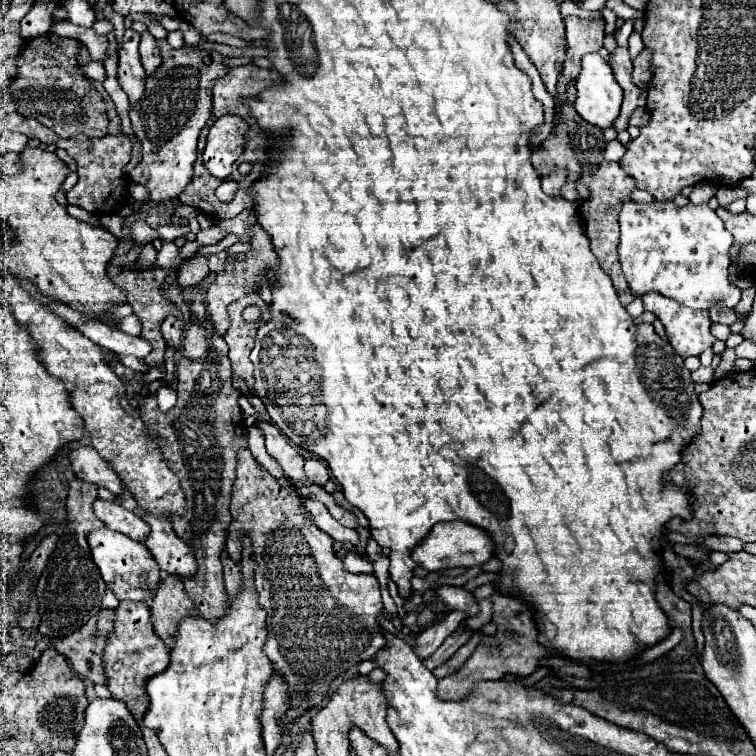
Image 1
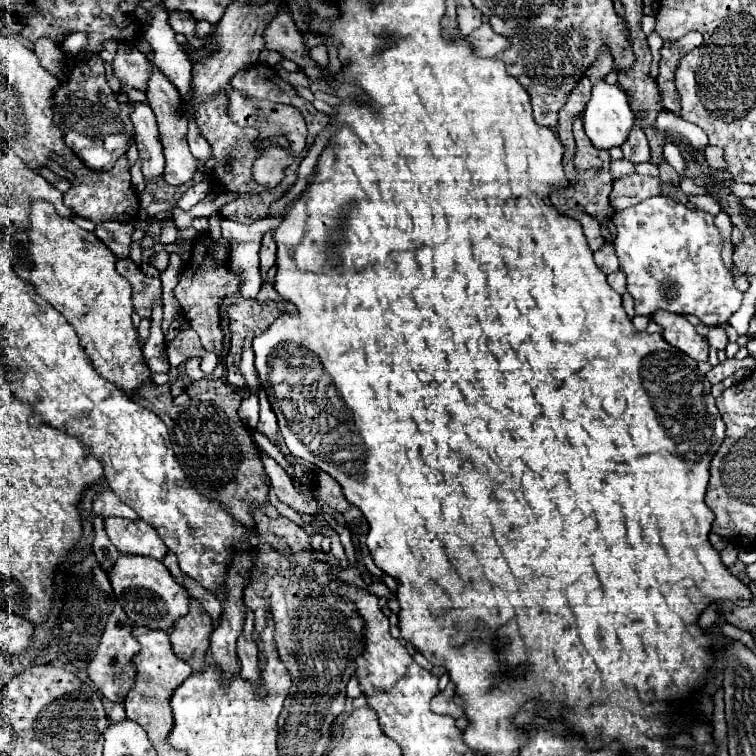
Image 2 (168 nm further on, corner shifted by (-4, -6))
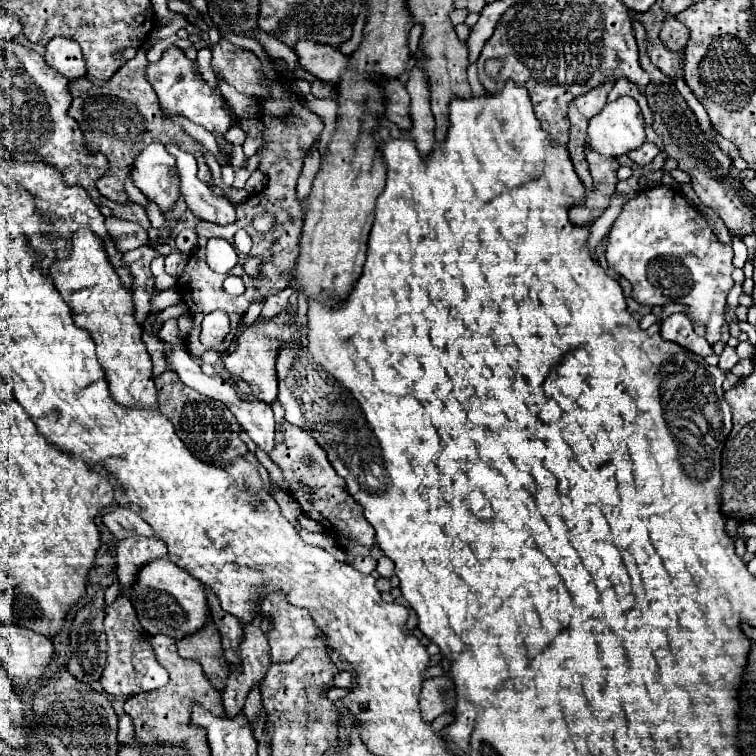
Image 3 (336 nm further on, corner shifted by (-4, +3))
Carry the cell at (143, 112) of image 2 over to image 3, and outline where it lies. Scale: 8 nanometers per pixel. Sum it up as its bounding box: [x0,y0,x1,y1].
[132,142,180,214]

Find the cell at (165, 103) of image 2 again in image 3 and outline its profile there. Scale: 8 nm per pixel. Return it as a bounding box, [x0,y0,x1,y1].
[168,144,236,226]

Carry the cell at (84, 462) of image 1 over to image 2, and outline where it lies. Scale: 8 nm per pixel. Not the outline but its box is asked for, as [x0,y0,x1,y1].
[92,489,138,519]

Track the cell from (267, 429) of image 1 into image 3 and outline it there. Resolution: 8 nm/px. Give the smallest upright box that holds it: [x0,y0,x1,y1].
[224,312,298,404]

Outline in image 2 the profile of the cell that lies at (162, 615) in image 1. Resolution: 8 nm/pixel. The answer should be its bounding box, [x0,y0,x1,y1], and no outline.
[170,599,212,671]

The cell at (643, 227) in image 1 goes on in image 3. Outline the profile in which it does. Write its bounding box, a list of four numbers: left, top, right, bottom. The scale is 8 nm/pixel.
[606,186,734,344]

